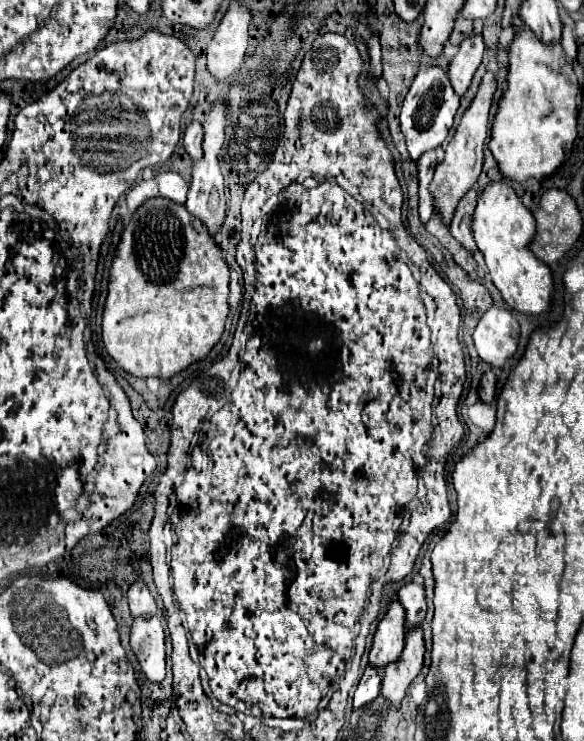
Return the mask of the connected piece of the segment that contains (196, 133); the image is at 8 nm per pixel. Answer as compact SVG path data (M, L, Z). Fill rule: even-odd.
M192 121L184 133L182 143L184 143L184 149L190 155L192 163L198 163L198 159L202 159L202 135L204 135L204 131L198 121Z

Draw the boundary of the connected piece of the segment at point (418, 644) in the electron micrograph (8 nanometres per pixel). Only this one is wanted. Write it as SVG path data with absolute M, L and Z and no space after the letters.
M412 629L406 633L406 645L398 663L390 665L382 673L382 691L380 695L390 703L392 709L398 709L408 685L420 675L424 667L424 641L422 629Z

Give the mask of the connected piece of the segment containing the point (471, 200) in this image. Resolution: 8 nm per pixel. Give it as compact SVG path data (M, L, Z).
M472 187L472 191L468 191L462 199L458 209L454 211L454 219L450 223L450 231L452 235L472 253L478 251L474 235L472 235L472 215L474 215L474 207L476 207L476 189Z

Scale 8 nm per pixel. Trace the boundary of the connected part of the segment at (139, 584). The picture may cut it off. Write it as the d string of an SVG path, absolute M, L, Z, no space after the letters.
M136 581L130 591L128 591L128 601L130 601L130 611L134 617L142 617L142 615L152 615L158 611L156 601L152 599L148 587L144 585L144 581Z

